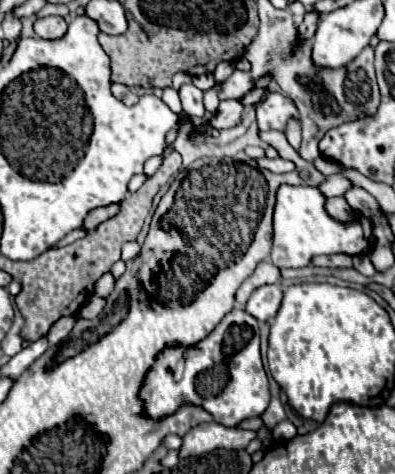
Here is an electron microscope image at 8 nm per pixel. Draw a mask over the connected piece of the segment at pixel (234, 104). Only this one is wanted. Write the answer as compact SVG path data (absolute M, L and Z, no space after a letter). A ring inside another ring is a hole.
M223 100L221 104L219 104L219 108L217 108L217 112L209 118L209 122L205 124L205 128L207 130L211 130L211 128L217 128L217 130L221 130L221 128L231 128L231 126L235 126L237 124L237 120L239 120L239 116L243 114L243 104L239 102L239 100Z

